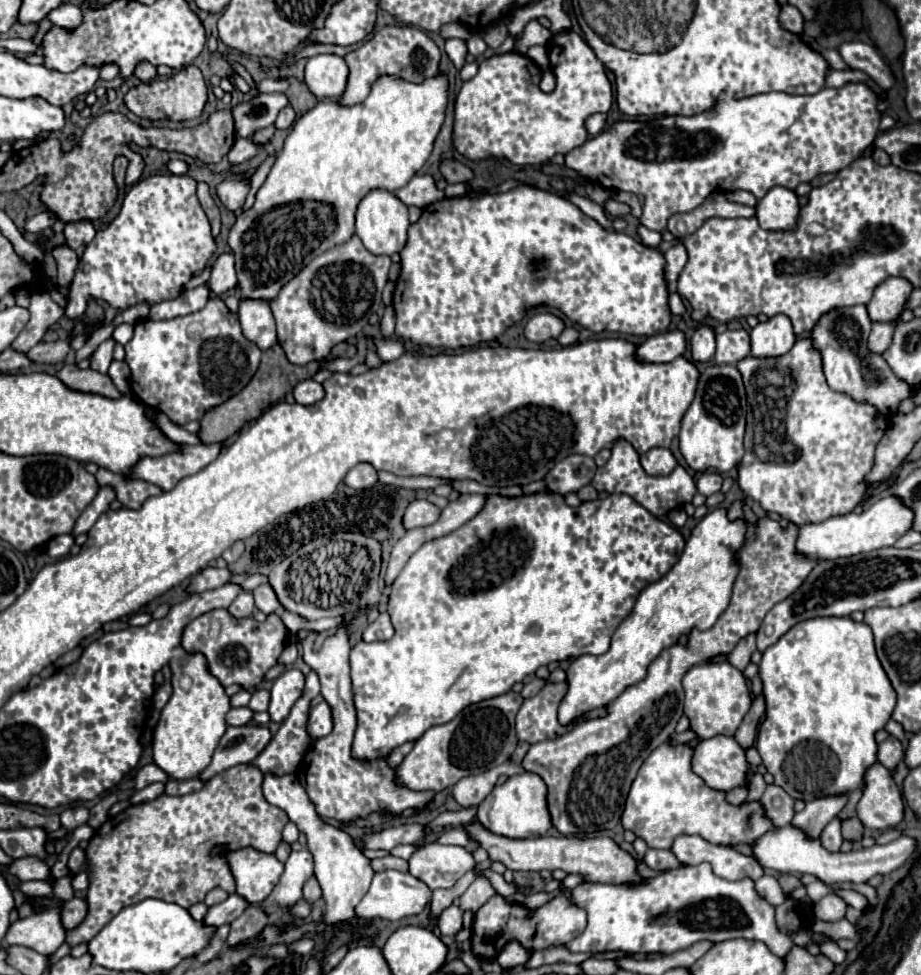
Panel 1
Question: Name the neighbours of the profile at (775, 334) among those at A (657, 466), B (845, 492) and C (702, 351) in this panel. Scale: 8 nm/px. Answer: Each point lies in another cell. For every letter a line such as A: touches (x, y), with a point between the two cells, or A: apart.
A: apart
B: touches (774, 356)
C: apart

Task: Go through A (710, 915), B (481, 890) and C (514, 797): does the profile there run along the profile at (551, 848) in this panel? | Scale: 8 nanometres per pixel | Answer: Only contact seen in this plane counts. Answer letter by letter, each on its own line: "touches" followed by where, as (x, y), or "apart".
A: touches (614, 883)
B: apart
C: touches (504, 835)

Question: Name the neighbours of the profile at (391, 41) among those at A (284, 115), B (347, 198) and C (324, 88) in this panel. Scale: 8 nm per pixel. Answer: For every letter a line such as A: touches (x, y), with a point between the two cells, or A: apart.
A: apart
B: touches (377, 80)
C: touches (347, 76)

